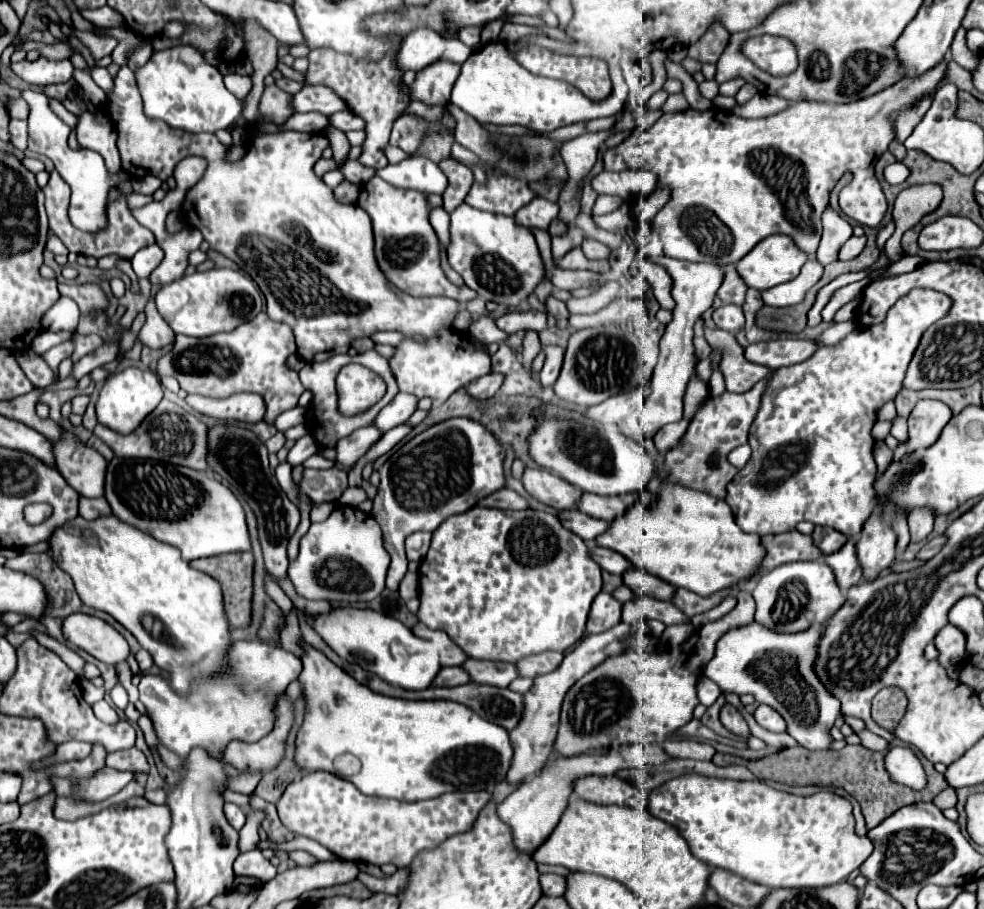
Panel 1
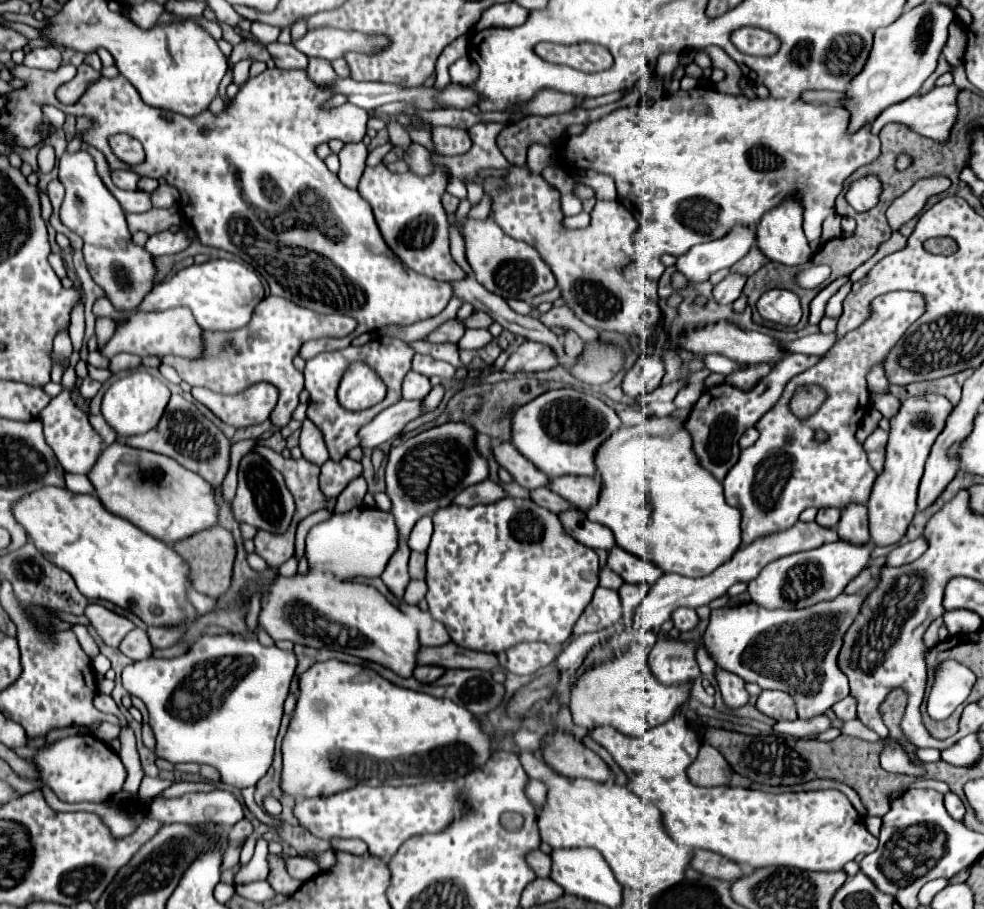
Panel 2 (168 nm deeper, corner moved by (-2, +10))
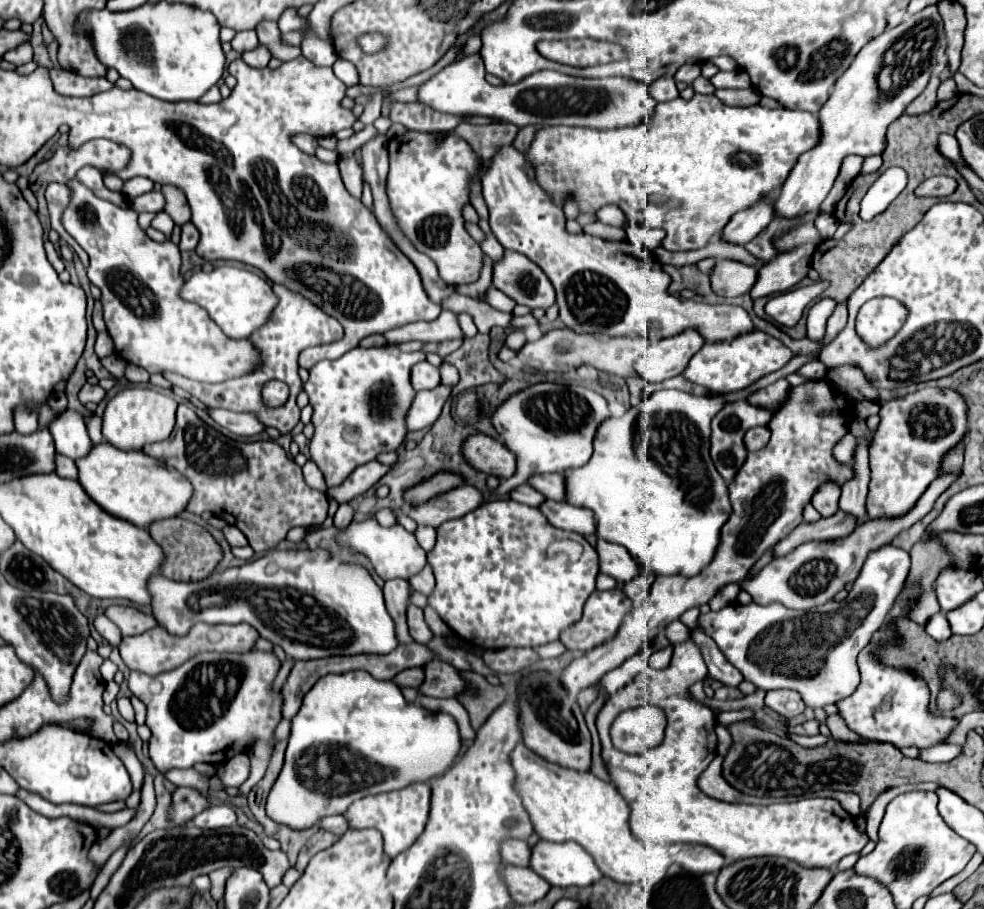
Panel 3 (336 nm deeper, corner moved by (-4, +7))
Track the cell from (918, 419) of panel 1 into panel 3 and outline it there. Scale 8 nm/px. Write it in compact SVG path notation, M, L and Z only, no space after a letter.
M924 388L904 398L884 402L880 408L880 424L870 446L868 518L894 518L910 512L928 484L938 476L940 458L964 438L966 430L966 404L954 390Z

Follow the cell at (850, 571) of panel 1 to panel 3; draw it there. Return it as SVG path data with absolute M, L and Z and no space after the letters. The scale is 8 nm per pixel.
M858 440L858 448L854 454L854 472L856 472L854 478L842 486L840 510L854 516L856 522L860 524L866 520L866 492L868 492L868 480L870 480L868 448L862 440Z

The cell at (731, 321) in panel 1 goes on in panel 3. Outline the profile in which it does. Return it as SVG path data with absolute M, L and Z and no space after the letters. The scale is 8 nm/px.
M724 260L716 264L710 280L712 280L712 290L718 296L742 296L750 292L750 288L756 282L758 270L754 266L734 262L734 260Z

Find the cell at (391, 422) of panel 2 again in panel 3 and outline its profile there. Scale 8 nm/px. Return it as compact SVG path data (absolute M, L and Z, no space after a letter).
M436 386L432 390L422 390L414 396L414 402L410 406L410 412L406 414L406 428L408 432L416 432L422 428L428 428L436 422L436 418L442 412L442 406L446 398L450 396L452 388L448 386Z

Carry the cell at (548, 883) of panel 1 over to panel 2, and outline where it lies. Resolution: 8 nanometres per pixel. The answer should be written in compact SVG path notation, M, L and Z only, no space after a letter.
M534 849L534 851L526 853L524 859L528 861L528 867L536 873L536 877L548 877L548 873L550 873L550 865L552 865L550 855L542 853L540 849Z

